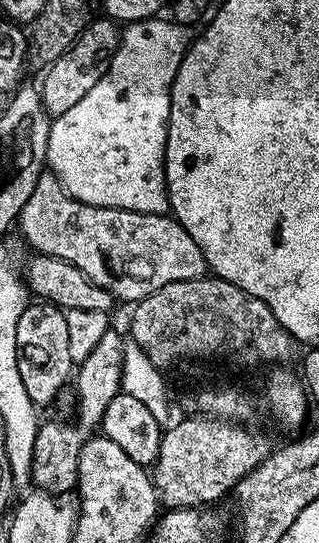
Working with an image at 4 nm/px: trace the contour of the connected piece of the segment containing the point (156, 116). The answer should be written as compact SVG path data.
M154 17L128 24L121 32L119 49L115 53L115 57L111 57L111 65L107 69L107 73L103 73L103 77L99 77L99 82L72 109L67 109L67 113L56 116L49 124L49 136L45 142L48 170L56 175L59 182L64 185L68 195L87 205L114 207L117 211L138 211L139 213L155 213L156 215L164 215L169 211L169 198L165 192L165 146L167 145L167 129L169 128L169 110L171 109L169 94L173 88L175 73L179 73L179 65L189 52L191 35L180 23L174 23L168 18L165 18L166 20L161 18Z

